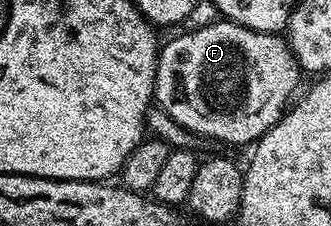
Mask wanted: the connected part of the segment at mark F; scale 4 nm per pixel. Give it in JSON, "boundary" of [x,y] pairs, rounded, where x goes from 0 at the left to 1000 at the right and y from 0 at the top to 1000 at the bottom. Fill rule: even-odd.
{"boundary":[[[680,88],[547,146],[505,204],[498,190],[480,217],[462,447],[532,549],[550,553],[610,619],[650,611],[695,646],[746,650],[776,633],[849,531],[870,456],[891,429],[888,394],[900,381],[906,296],[876,221],[876,190],[861,164],[773,142],[761,124],[737,124]]]}

